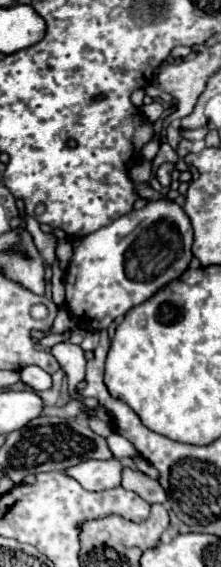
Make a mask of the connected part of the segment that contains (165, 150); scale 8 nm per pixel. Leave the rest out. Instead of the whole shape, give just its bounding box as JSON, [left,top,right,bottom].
[152,143,178,174]

